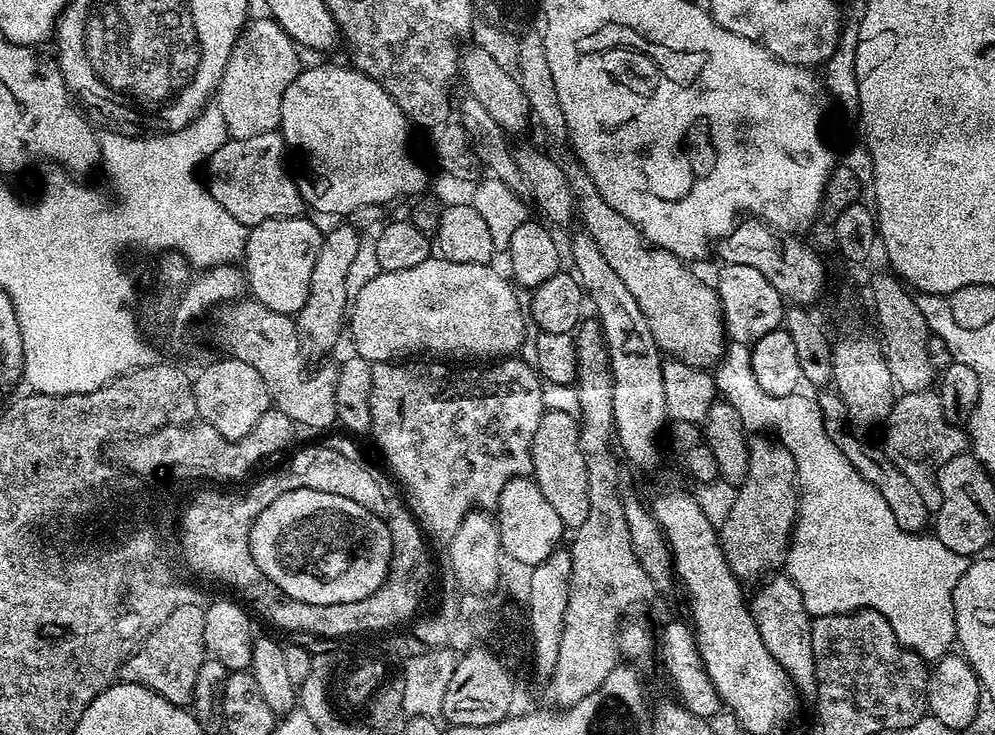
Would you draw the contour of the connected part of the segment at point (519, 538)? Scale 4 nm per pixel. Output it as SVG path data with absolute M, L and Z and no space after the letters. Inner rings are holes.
M513 475L502 486L502 494L498 498L494 509L494 519L500 531L500 546L505 557L525 564L530 570L538 566L538 562L546 562L550 554L566 536L566 529L562 518L554 511L554 506L546 502L546 494L536 484L535 479Z

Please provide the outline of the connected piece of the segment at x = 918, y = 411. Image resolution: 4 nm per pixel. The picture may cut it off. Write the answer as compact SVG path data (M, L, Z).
M929 390L903 393L890 410L883 432L884 453L890 462L894 462L894 466L898 466L898 470L902 470L902 474L906 474L906 478L910 478L918 494L922 494L922 502L926 502L929 513L935 514L942 506L942 494L936 484L938 468L935 463L932 465L932 460L943 462L965 455L970 444L965 429L961 425L946 422L939 395Z

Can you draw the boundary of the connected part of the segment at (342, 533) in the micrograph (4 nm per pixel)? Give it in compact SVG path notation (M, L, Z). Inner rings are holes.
M316 489L292 490L289 493L282 494L282 496L275 499L274 502L271 502L270 506L268 506L266 510L262 510L262 512L258 514L256 521L253 522L253 528L250 530L249 544L250 550L252 551L253 562L256 563L257 566L260 568L260 573L263 576L263 579L267 581L268 584L269 582L272 583L273 586L271 587L275 589L277 593L289 596L290 599L296 599L298 602L314 603L318 606L329 606L331 603L338 602L358 602L359 600L365 600L366 598L370 598L370 594L374 594L382 586L382 582L386 578L386 574L388 573L388 567L390 566L390 562L392 561L392 543L390 542L390 530L386 530L386 524L382 522L380 518L372 514L370 510L366 510L365 506L360 506L357 504L357 502L350 501L349 498L339 497L338 494L322 493L322 491Z

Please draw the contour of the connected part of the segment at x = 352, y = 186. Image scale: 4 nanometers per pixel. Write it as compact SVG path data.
M316 64L313 68L305 67L301 70L294 78L294 82L290 82L290 86L286 86L286 94L282 94L282 114L278 129L284 138L285 145L291 151L293 148L294 151L300 152L301 158L304 159L304 169L301 170L300 176L298 172L295 181L305 205L309 209L313 208L314 211L321 212L324 216L342 216L340 218L348 218L352 211L357 210L358 206L369 206L375 203L388 206L391 205L391 200L396 200L399 196L419 197L427 189L424 187L428 184L428 176L424 173L423 166L408 153L410 125L408 119L402 114L402 110L394 102L394 98L390 98L390 94L386 94L386 90L382 90L382 86L378 86L378 82L374 82L363 72L357 72L352 66L347 67L339 68L336 64Z

